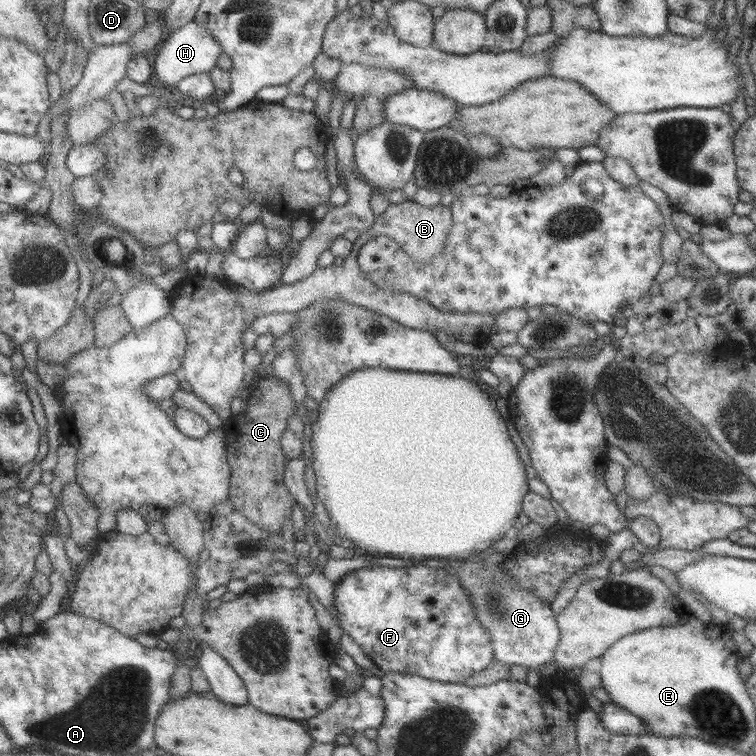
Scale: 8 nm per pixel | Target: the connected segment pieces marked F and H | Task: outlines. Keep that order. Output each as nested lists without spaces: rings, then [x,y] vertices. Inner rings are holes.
[[[425,564],[405,566],[405,568],[389,568],[389,566],[373,565],[371,568],[359,568],[359,570],[351,572],[349,576],[345,576],[343,580],[338,582],[336,588],[335,607],[337,607],[338,616],[335,621],[343,631],[347,632],[361,646],[364,654],[384,675],[389,673],[417,674],[441,682],[467,683],[472,676],[488,670],[489,666],[494,664],[494,648],[490,641],[489,631],[482,625],[478,610],[473,606],[471,596],[465,590],[465,585],[459,582],[459,578],[455,578],[453,574],[449,574],[447,570],[435,570],[435,568],[429,568]]]
[[[193,21],[172,31],[155,59],[155,73],[161,86],[175,91],[185,78],[197,73],[211,73],[223,53],[220,42],[204,27]]]

